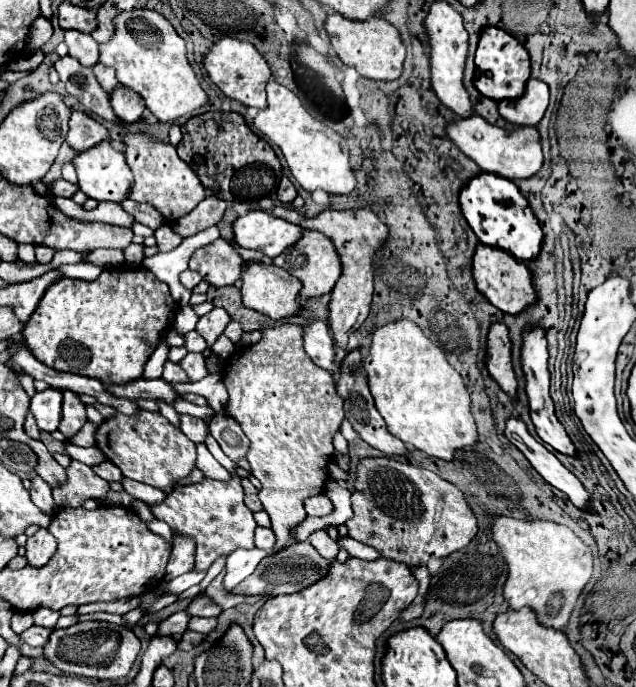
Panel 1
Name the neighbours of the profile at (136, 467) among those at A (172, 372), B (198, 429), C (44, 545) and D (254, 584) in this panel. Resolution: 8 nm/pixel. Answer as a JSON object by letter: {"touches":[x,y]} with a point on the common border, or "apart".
{"A":"apart","B":{"touches":[186,436]},"C":"apart","D":"apart"}

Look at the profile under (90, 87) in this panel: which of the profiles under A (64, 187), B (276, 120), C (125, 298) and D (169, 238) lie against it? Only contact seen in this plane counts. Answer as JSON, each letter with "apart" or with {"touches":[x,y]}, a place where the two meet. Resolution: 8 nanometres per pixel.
{"A":"apart","B":"apart","C":"apart","D":"apart"}

